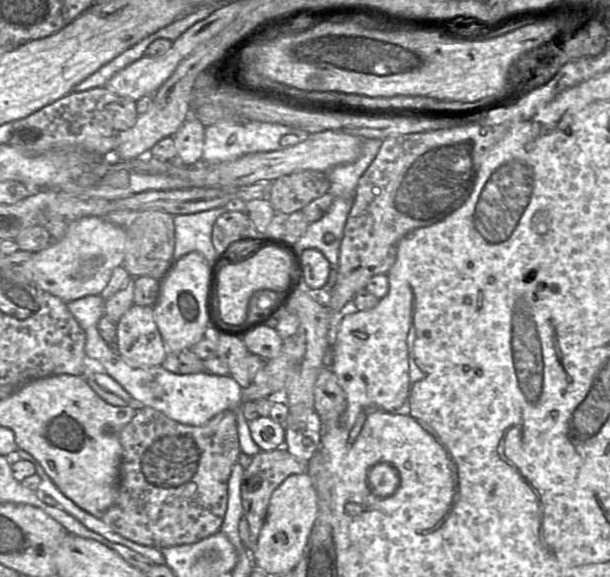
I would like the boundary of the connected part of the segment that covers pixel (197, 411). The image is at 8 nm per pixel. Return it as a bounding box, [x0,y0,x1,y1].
[67,295,262,456]

